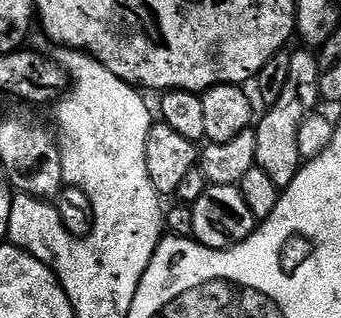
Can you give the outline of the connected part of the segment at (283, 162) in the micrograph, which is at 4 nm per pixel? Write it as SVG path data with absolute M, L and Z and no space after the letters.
M300 48L289 54L291 64L287 71L287 85L275 100L275 104L264 111L265 115L260 115L255 126L255 165L267 176L275 185L287 187L291 180L301 171L303 159L299 156L299 124L309 114L318 109L317 102L322 101L319 92L319 64L317 54L312 49Z

